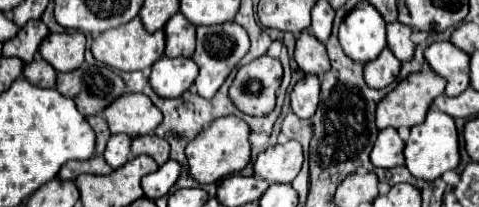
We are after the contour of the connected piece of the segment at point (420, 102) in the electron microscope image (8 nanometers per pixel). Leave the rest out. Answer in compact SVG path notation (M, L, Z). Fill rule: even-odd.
M435 72L407 76L377 104L377 128L401 128L421 124L433 100L445 92L445 78Z

